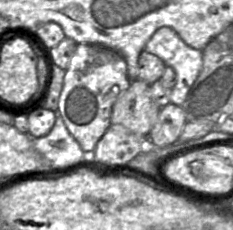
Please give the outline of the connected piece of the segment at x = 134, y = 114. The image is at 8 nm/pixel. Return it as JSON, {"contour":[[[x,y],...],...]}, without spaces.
{"contour":[[[136,79],[114,103],[111,124],[121,125],[138,137],[148,137],[159,112],[160,107],[150,96],[150,85]]]}

